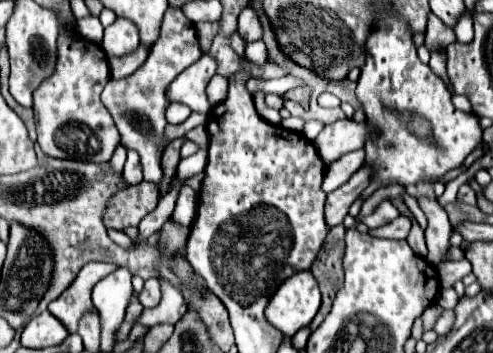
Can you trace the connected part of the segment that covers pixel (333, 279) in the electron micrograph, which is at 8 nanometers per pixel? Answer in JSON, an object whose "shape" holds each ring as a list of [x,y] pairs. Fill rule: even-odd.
{"shape":[[[337,224],[335,228],[331,228],[313,266],[311,266],[311,272],[313,272],[315,280],[319,282],[319,288],[323,294],[323,304],[321,304],[317,316],[313,318],[313,322],[309,324],[311,330],[315,330],[325,320],[325,316],[331,310],[331,302],[335,298],[335,292],[341,288],[341,282],[343,282],[341,258],[343,258],[343,250],[345,250],[343,236],[345,236],[343,224]]]}

